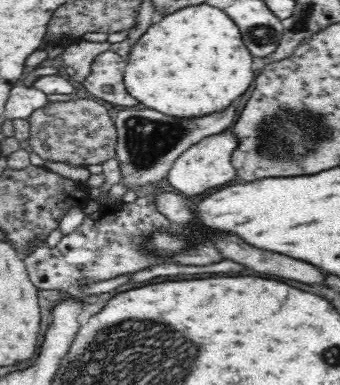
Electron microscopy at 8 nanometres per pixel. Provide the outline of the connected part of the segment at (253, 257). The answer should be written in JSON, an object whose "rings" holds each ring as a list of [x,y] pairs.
{"rings":[[[212,234],[210,236],[212,246],[218,248],[222,258],[238,262],[246,268],[252,268],[256,272],[292,278],[298,282],[312,282],[312,284],[324,284],[324,274],[314,268],[308,262],[300,262],[282,254],[272,254],[270,250],[262,250],[256,246],[248,246],[242,238],[236,238],[236,234]]]}

